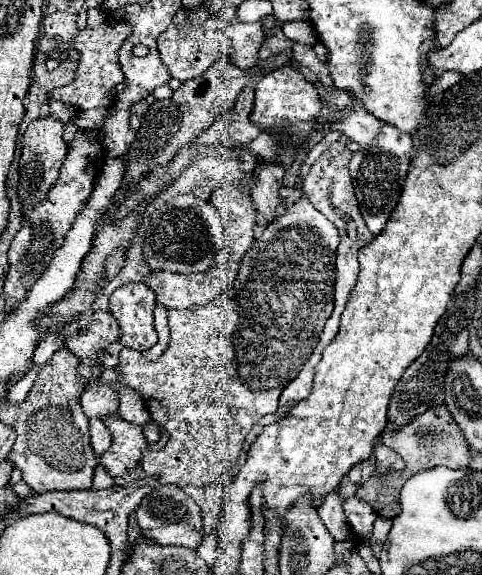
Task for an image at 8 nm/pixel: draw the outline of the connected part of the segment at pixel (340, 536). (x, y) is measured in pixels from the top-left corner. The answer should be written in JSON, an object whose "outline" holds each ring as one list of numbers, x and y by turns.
{"outline":[[333,491,325,497,325,503,319,507,319,517,335,541,345,541,349,537,351,527,347,523,345,513,343,513,339,491]]}

